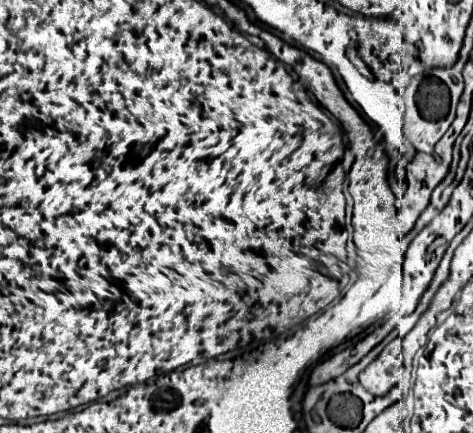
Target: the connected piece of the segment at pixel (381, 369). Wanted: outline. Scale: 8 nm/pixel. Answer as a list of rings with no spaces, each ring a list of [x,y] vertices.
[[[400,338],[390,342],[380,356],[360,372],[360,384],[374,396],[384,396],[392,390],[394,384],[402,380],[404,364],[400,352]]]

